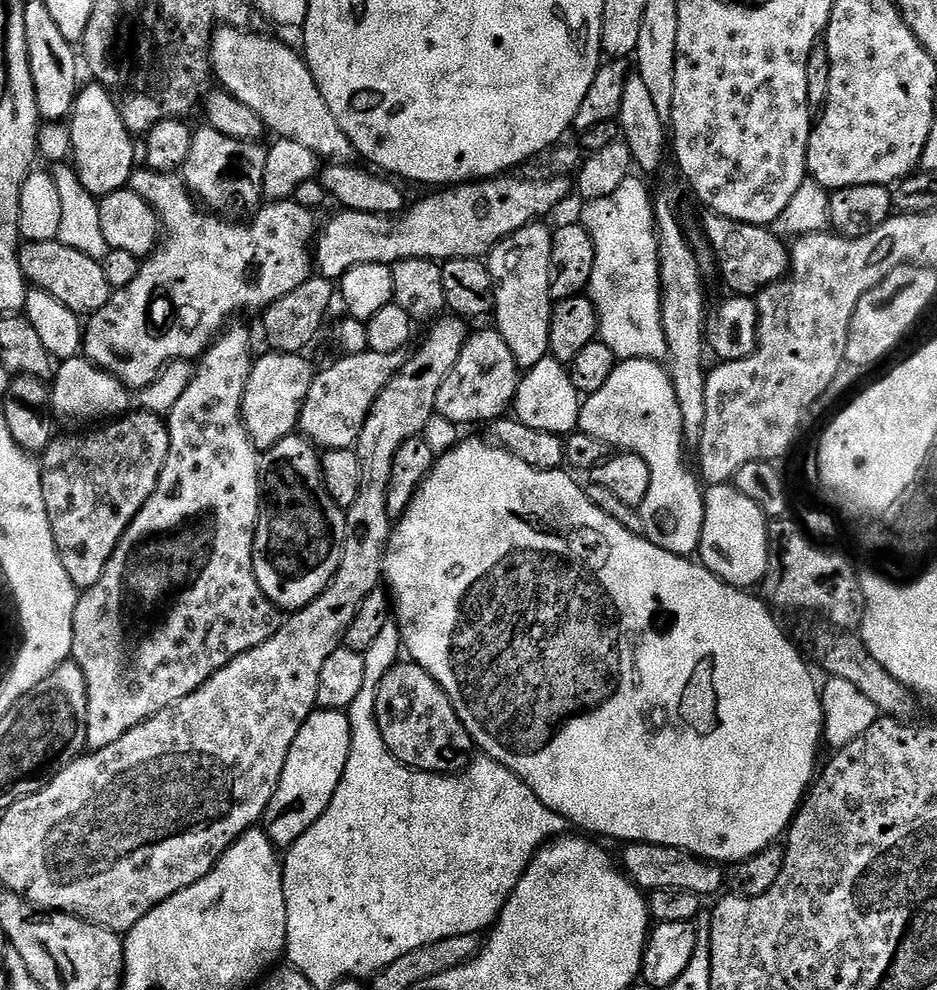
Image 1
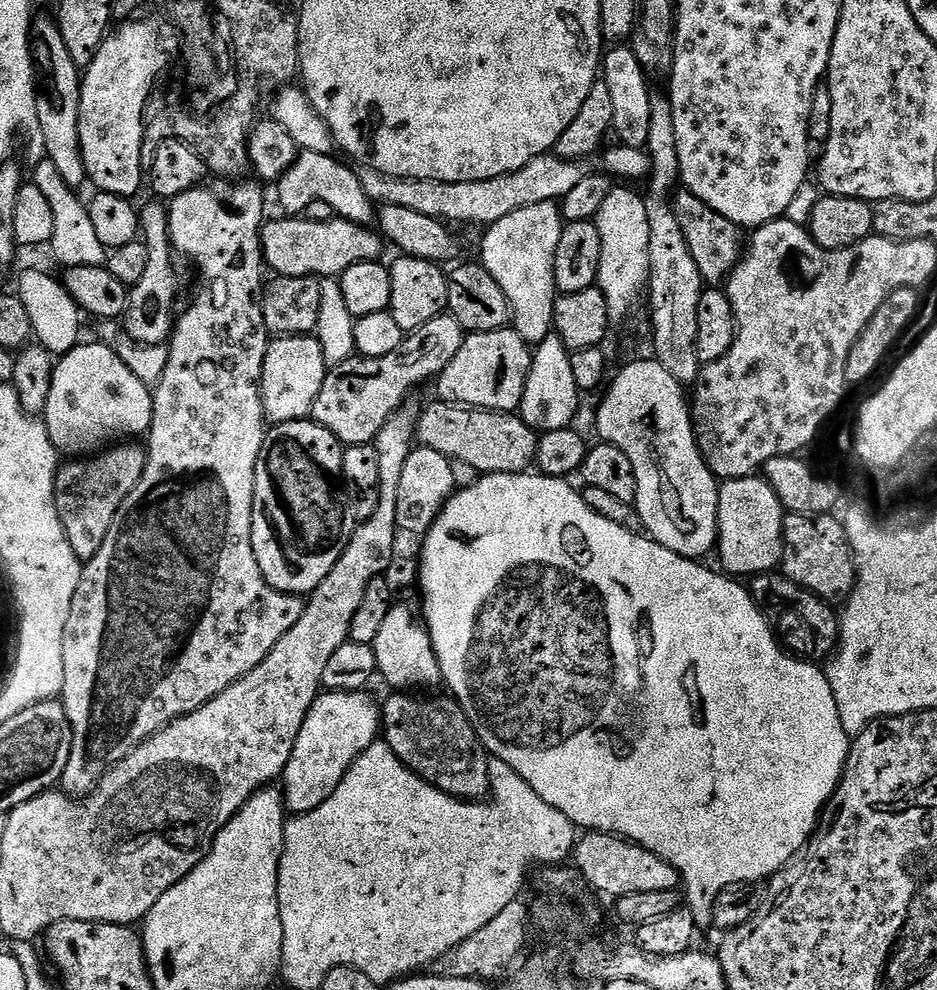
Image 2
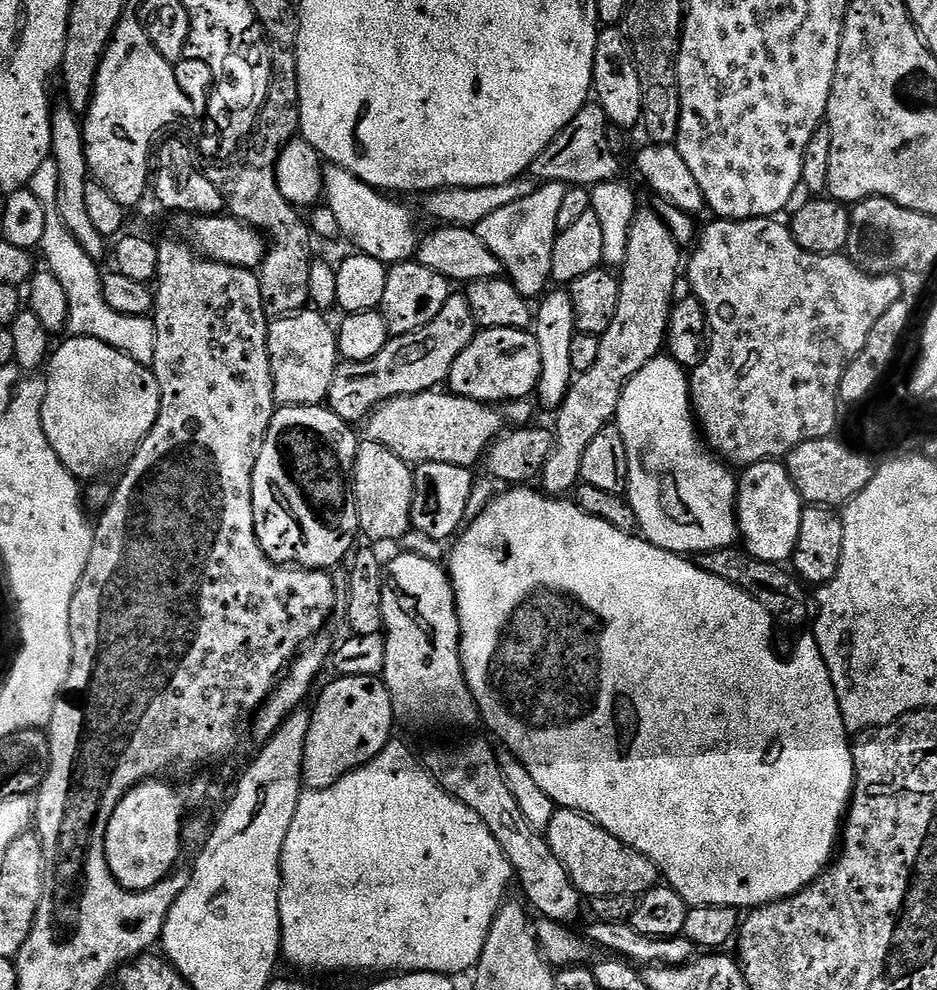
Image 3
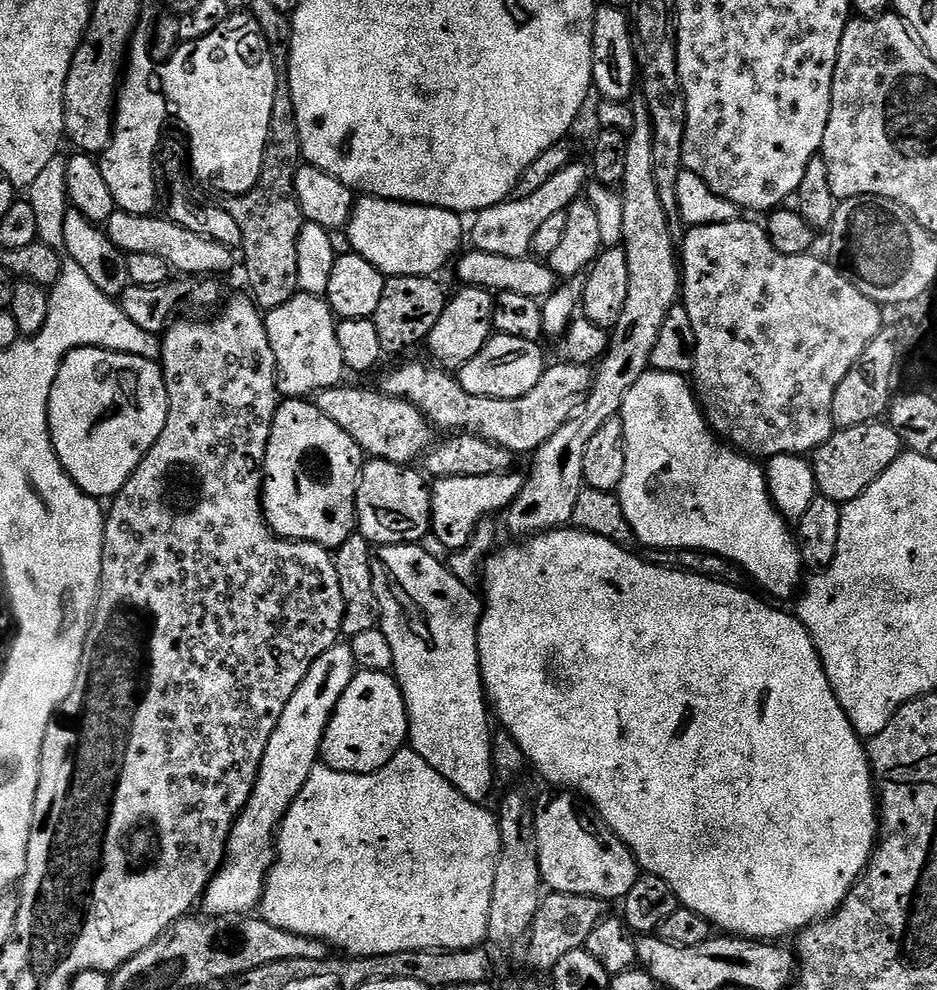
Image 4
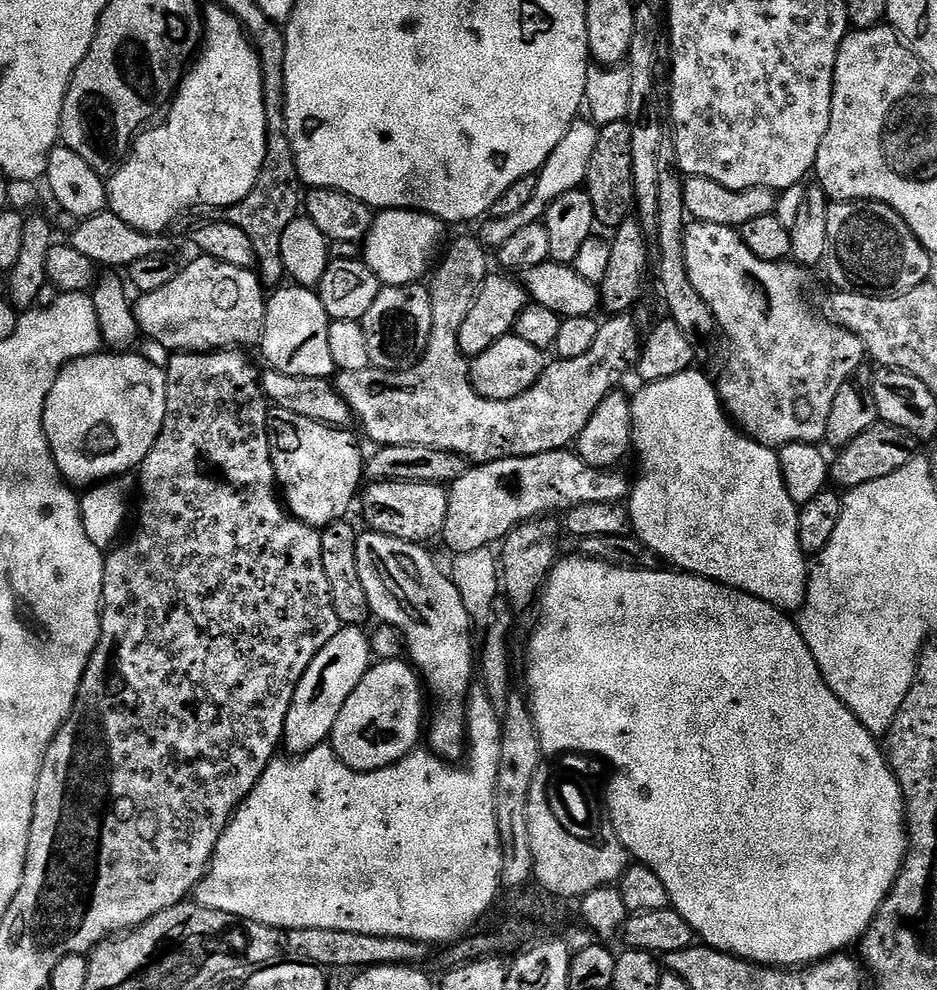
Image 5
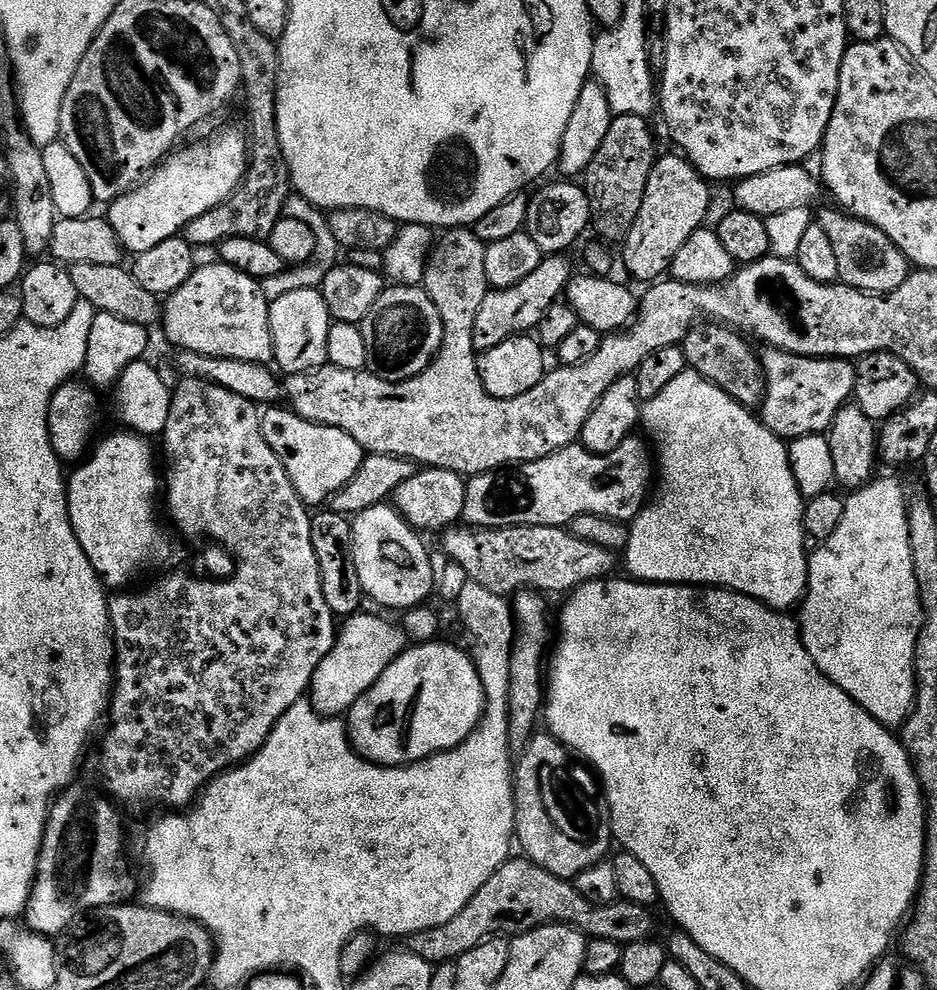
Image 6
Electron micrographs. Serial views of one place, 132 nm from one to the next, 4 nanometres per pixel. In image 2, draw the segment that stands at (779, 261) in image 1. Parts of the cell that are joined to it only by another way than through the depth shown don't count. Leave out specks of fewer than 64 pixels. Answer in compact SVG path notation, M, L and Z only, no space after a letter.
M684 188L677 191L673 195L672 201L675 218L678 219L678 224L682 226L682 234L686 237L694 262L698 265L700 277L710 286L723 283L739 264L743 255L743 229L739 225L730 222L724 215L718 214L688 189Z

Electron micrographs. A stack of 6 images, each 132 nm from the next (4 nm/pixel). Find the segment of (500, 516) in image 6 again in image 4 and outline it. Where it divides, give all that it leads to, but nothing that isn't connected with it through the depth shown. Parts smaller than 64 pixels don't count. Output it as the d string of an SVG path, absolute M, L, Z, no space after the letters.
M516 470L482 474L482 478L442 478L431 485L431 535L447 550L461 550L471 540L480 520L503 513L516 501L524 485L524 476Z

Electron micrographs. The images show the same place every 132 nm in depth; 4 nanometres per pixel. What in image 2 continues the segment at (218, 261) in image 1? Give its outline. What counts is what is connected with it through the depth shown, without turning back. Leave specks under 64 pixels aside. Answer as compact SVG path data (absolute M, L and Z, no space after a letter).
M152 202L143 209L139 209L140 227L144 245L150 250L150 259L146 265L146 271L142 282L131 285L128 293L128 305L122 317L122 331L129 336L135 344L164 344L174 331L174 317L177 315L176 299L180 296L180 276L176 273L177 261L174 259L172 239L168 233L168 209L163 203Z

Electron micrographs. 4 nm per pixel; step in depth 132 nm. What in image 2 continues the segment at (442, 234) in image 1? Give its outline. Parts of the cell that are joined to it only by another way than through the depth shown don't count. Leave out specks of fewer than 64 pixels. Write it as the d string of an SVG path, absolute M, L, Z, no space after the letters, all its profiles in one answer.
M307 218L279 219L269 219L260 230L260 250L264 253L264 263L271 271L273 268L276 276L338 278L358 262L379 261L386 249L379 231L349 220L333 218L326 222L310 222Z

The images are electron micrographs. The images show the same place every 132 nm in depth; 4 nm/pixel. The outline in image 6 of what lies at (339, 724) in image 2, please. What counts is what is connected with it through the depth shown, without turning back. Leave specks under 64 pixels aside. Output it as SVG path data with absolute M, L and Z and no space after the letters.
M440 643L418 644L401 652L398 659L380 675L378 682L374 682L374 686L370 686L370 690L366 690L366 694L362 694L362 698L358 698L358 702L354 702L354 706L348 709L346 713L348 738L352 741L352 747L356 749L359 756L364 757L365 760L370 761L372 764L380 764L383 768L403 768L405 764L417 764L419 760L425 760L439 752L454 750L462 742L466 742L466 738L470 738L470 734L484 717L486 707L484 687L482 682L479 681L478 670L475 668L469 653L463 647L460 649L455 648L452 644Z

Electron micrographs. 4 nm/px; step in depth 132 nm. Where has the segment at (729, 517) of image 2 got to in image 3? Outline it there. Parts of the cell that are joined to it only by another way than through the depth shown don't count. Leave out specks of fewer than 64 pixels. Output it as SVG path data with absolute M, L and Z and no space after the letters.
M763 460L747 465L741 472L736 489L736 523L743 551L761 564L791 561L806 505L794 482L790 482L788 467L780 460Z

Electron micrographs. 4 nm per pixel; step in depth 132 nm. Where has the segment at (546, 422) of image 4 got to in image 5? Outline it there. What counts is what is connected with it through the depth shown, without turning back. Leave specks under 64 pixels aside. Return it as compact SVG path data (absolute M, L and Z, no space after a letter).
M460 236L439 257L431 273L432 294L432 337L424 357L412 368L404 372L383 372L381 368L350 370L340 372L335 377L334 387L340 397L347 402L353 417L364 427L364 432L373 440L373 445L383 446L430 446L434 450L450 450L476 464L489 464L492 460L505 460L511 456L533 456L543 452L559 452L575 445L582 434L590 414L598 410L602 398L621 387L624 375L640 363L642 334L631 319L631 315L609 315L598 330L594 346L582 358L569 360L553 359L544 372L536 379L536 384L520 396L509 400L491 400L476 392L472 384L472 369L469 357L462 354L460 331L466 314L474 310L474 302L490 275L488 268L489 249L483 240L472 236Z

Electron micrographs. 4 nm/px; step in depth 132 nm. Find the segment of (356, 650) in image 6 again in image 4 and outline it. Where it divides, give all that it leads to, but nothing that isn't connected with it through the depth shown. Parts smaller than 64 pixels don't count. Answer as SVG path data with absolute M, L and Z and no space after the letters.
M338 642L333 648L323 652L314 662L314 666L310 666L306 678L302 678L298 690L294 690L294 698L286 702L286 710L282 710L282 718L278 718L278 726L274 726L274 734L270 734L270 742L266 742L266 754L262 754L262 766L256 775L254 790L246 806L236 817L232 833L228 835L224 861L216 872L216 877L204 891L202 908L207 915L246 916L259 909L268 877L274 867L274 841L278 835L280 822L306 786L306 778L310 778L310 774L316 769L320 760L320 743L326 734L326 726L330 722L332 711L338 706L338 698L346 694L346 686L350 686L357 671L351 643Z

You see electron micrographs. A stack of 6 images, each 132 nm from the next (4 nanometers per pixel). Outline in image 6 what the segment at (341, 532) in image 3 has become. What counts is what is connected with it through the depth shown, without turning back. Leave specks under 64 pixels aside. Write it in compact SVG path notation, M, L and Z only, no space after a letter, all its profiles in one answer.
M284 406L265 407L260 425L270 450L278 454L278 462L282 462L290 482L294 482L294 490L298 490L304 503L309 506L327 505L333 494L340 492L342 486L346 486L346 482L358 474L358 466L362 466L366 455L364 447L354 442L346 430L315 424Z

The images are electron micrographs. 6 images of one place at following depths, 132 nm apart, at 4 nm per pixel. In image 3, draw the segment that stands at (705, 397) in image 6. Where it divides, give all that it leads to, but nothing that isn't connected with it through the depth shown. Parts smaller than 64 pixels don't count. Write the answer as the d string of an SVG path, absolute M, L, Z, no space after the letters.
M667 355L655 356L622 390L614 423L622 434L622 442L626 442L626 499L634 510L643 539L655 548L677 554L733 547L738 540L738 480L709 451L698 431L690 399L689 373Z

